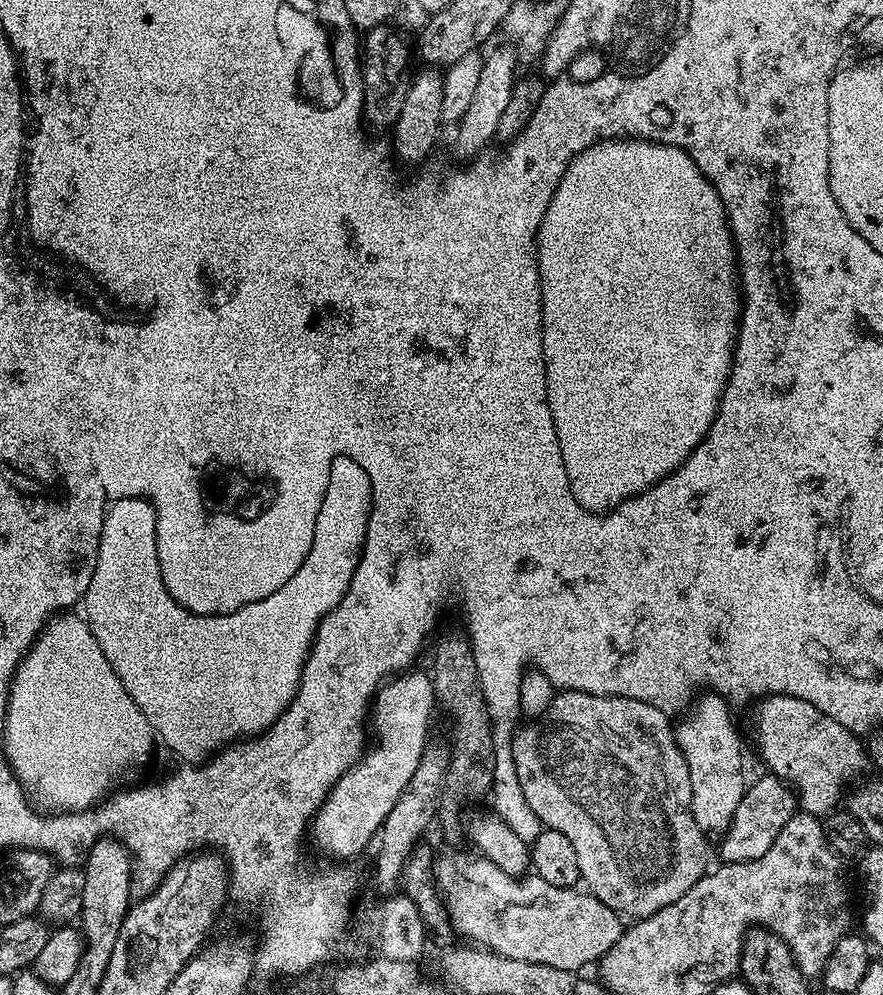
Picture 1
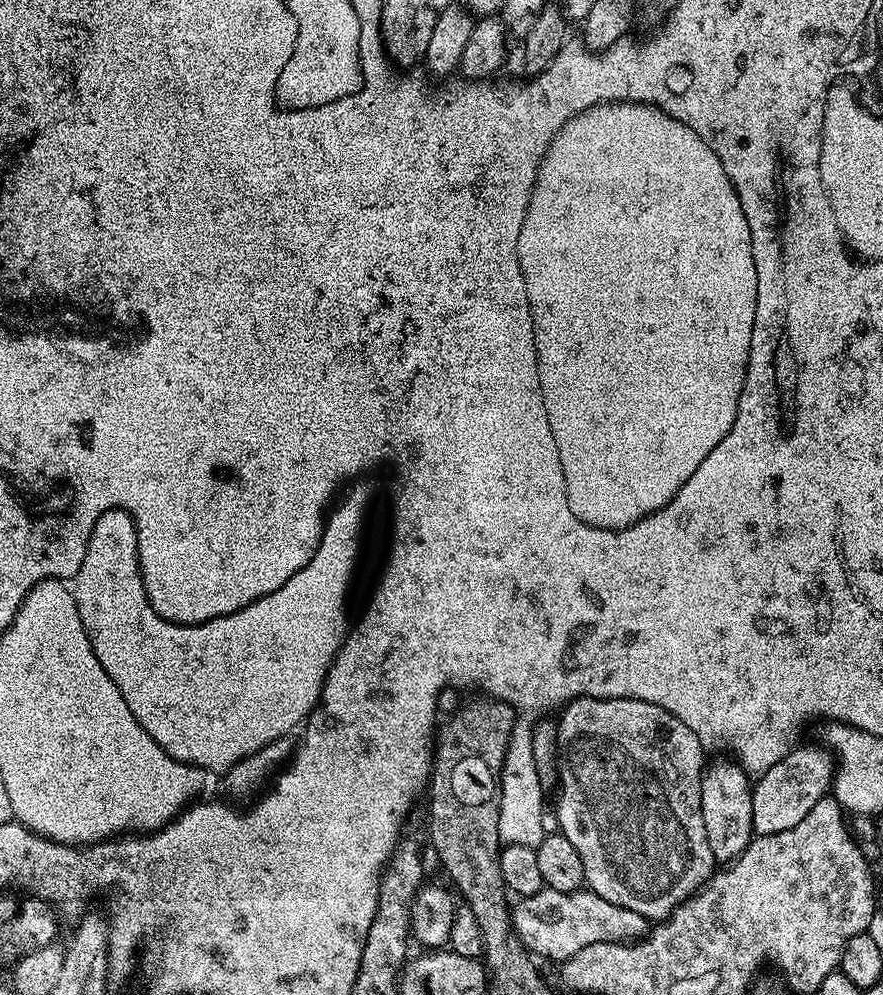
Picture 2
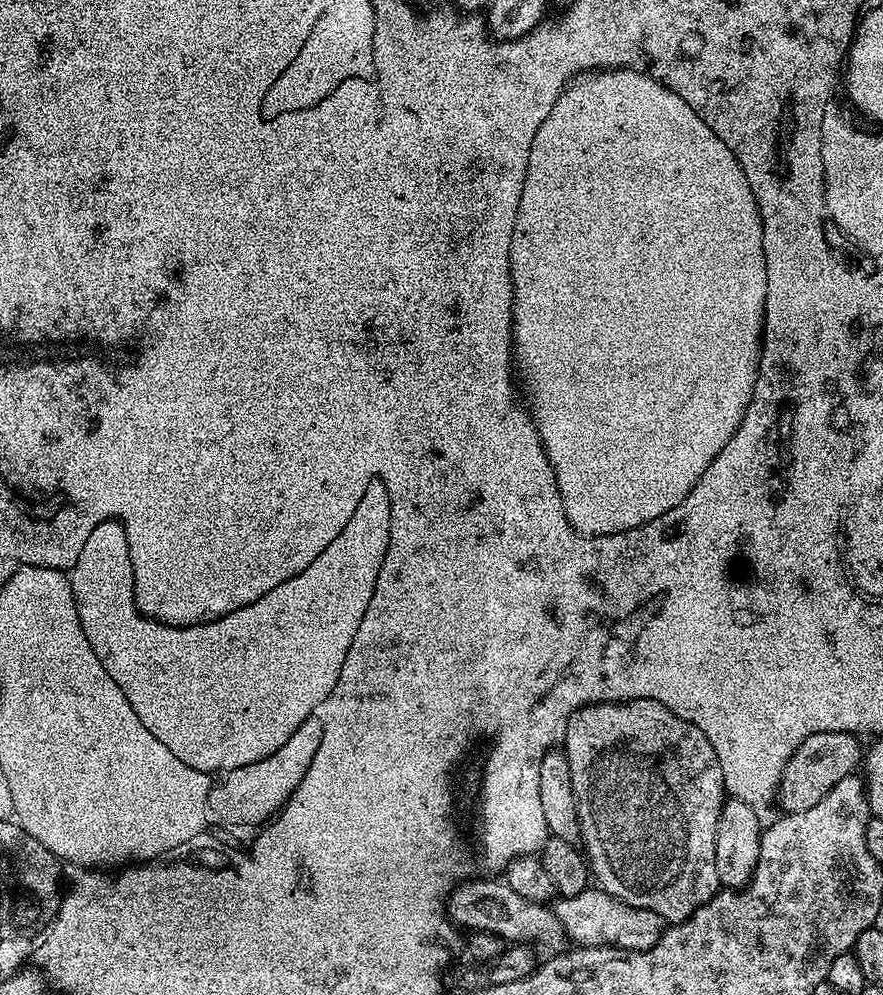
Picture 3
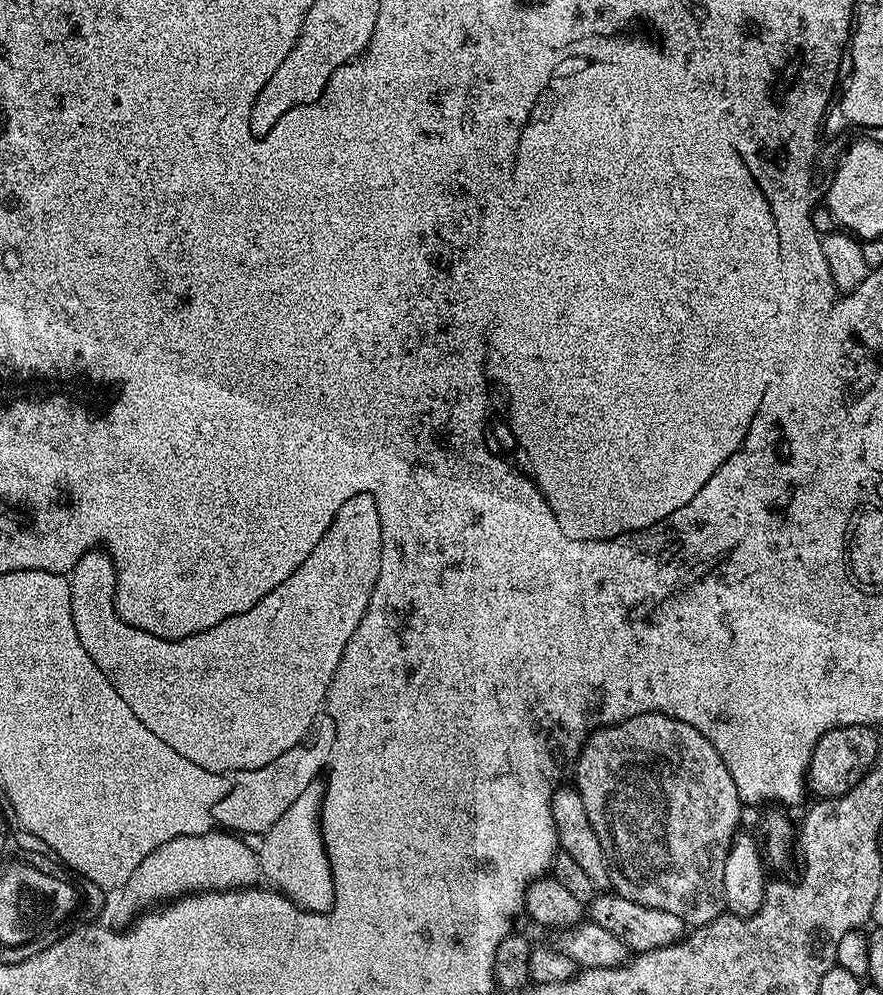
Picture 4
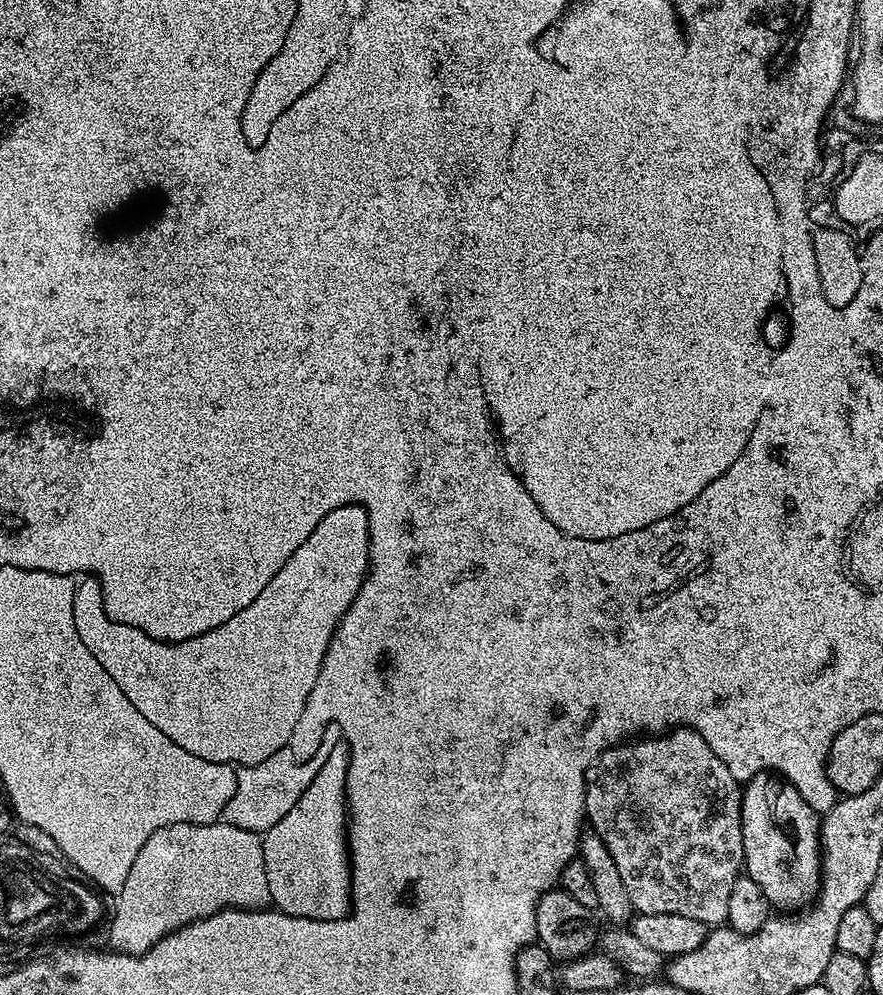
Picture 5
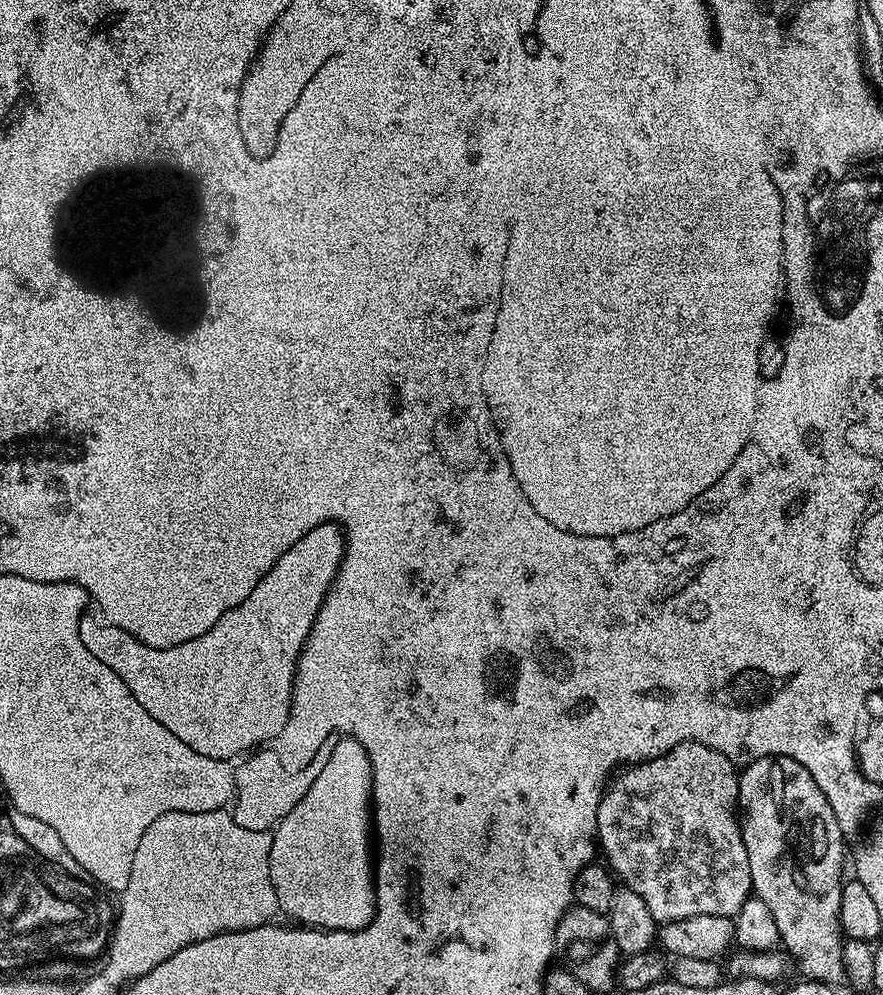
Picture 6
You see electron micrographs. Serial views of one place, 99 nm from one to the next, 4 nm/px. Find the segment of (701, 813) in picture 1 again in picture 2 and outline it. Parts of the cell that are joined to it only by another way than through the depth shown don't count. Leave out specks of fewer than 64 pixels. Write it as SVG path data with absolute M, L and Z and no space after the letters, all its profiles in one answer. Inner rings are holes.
M727 758L728 760L716 760L707 765L704 770L704 777L702 778L702 822L706 822L706 842L710 842L710 850L714 854L717 862L731 862L737 860L745 850L748 849L749 844L754 839L752 831L752 784L750 783L749 773L745 772L735 759Z

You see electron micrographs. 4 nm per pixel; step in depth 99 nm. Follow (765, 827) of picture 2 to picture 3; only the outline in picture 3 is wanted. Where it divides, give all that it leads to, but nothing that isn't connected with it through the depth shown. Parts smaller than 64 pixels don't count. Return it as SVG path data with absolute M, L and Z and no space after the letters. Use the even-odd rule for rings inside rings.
M819 732L810 734L798 750L786 762L786 770L782 770L780 779L780 791L778 793L778 804L784 807L785 813L801 812L810 810L817 802L822 802L826 794L842 778L853 775L862 764L862 748L855 735L850 732Z

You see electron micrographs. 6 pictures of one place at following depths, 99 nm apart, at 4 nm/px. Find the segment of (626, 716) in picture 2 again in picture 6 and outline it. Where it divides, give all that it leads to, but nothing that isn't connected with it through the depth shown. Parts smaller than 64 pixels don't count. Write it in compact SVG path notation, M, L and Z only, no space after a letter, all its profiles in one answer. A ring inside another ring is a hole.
M687 740L678 746L674 746L666 754L662 754L658 758L625 767L611 781L610 787L605 791L604 797L600 799L600 805L598 806L596 835L598 837L599 851L602 856L604 852L605 858L603 857L603 859L606 861L607 867L618 877L619 883L623 887L634 890L634 894L638 894L638 898L642 898L642 902L646 902L646 910L650 910L650 914L660 924L669 924L682 918L694 918L698 914L718 914L719 916L735 918L742 910L742 906L747 902L748 897L753 895L752 879L750 878L750 858L746 858L746 842L740 833L739 799L740 777L737 765L730 763L721 752L714 750L710 746L700 744L697 740Z

